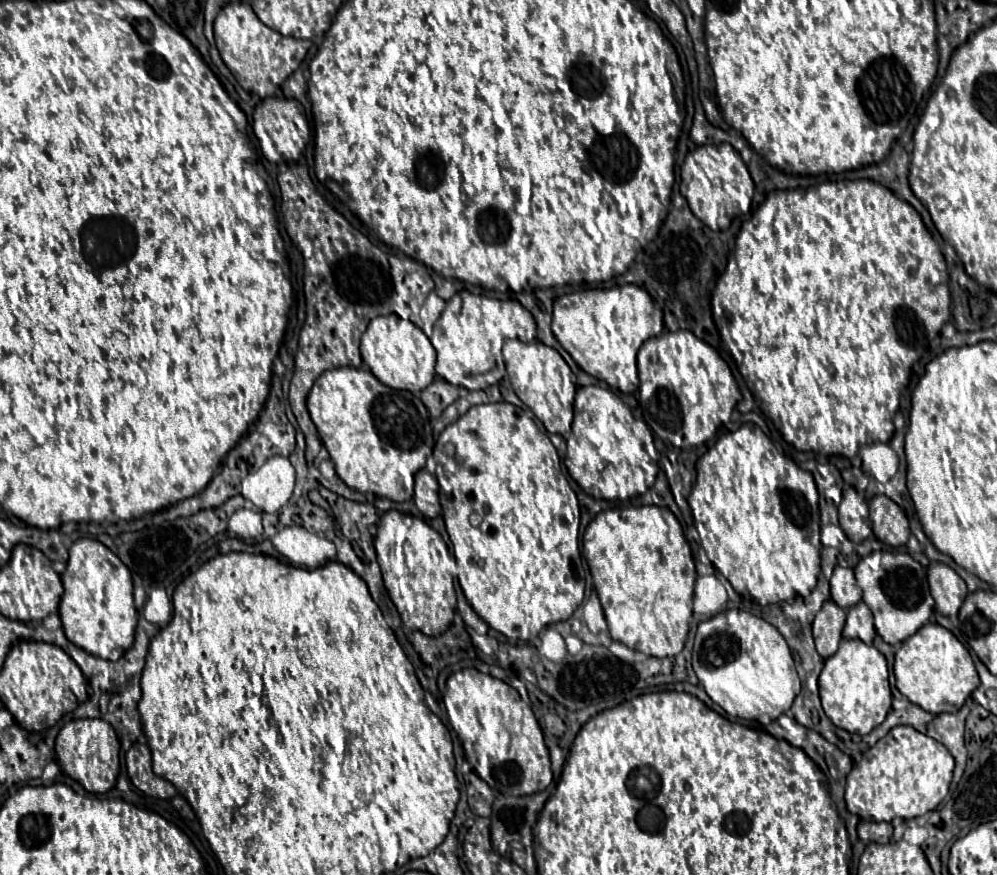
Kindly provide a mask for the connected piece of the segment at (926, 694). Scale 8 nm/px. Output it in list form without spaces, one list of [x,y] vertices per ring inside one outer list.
[[[924,624],[916,634],[900,644],[894,662],[896,688],[922,710],[930,714],[958,712],[966,698],[980,686],[970,652],[964,644],[940,624]]]

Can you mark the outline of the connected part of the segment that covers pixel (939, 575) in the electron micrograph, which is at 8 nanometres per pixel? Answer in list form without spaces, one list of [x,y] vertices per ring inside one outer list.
[[[930,562],[928,566],[928,586],[936,600],[936,610],[944,616],[956,616],[968,590],[966,582],[946,564]]]

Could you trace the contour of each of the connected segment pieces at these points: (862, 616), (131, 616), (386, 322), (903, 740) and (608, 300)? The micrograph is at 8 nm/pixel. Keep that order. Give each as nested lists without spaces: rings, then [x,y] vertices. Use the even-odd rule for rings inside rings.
[[[858,602],[856,606],[850,606],[846,612],[848,612],[848,618],[842,632],[844,638],[858,638],[864,644],[872,644],[876,636],[876,628],[874,628],[872,612],[868,610],[868,606],[864,602]]]
[[[92,538],[76,540],[70,546],[68,566],[62,572],[64,594],[60,600],[60,620],[66,638],[92,656],[118,660],[132,648],[138,612],[132,598],[130,570],[102,542]]]
[[[396,314],[378,316],[368,324],[366,332],[362,334],[360,352],[370,372],[380,382],[384,382],[394,390],[420,392],[434,380],[434,366],[436,366],[434,346],[418,326],[414,326],[410,320],[402,320]]]
[[[896,726],[864,752],[862,760],[850,770],[846,784],[848,812],[874,822],[922,816],[934,810],[948,794],[952,770],[954,758],[942,742],[936,742],[912,726]]]
[[[636,284],[582,290],[555,299],[551,329],[584,372],[608,382],[614,390],[634,392],[638,388],[636,352],[644,340],[664,332],[663,312]]]

